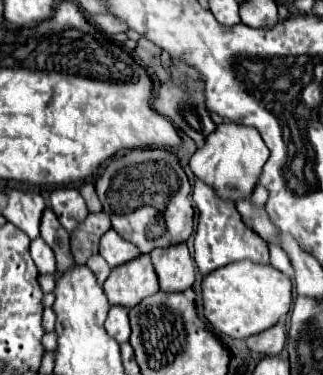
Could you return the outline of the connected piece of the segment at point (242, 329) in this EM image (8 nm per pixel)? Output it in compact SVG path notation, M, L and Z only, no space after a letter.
M252 261L232 263L212 271L202 281L204 315L216 333L224 333L232 339L248 339L280 321L290 311L292 281L274 269L272 265L256 265Z

